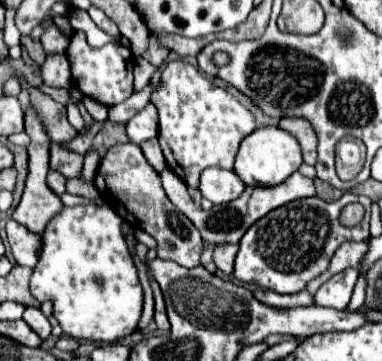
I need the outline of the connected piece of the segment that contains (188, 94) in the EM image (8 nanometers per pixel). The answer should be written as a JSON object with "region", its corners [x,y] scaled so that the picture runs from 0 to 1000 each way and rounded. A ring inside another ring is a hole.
{"region":[[[484,166],[437,172],[421,194],[416,238],[395,260],[395,283],[416,305],[416,399],[437,460],[490,515],[516,521],[521,482],[537,465],[568,460],[605,471],[626,393],[668,360],[662,316]]]}

